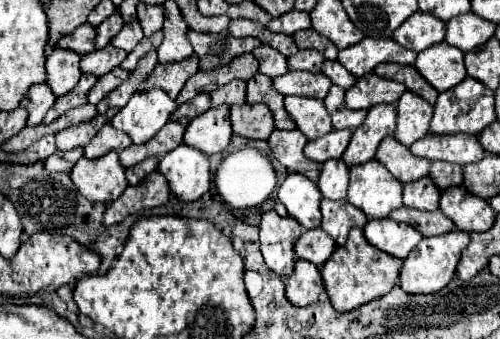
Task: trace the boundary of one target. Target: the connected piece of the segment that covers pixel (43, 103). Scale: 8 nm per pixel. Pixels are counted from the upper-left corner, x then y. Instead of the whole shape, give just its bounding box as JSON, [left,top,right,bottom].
[20,82,56,126]

